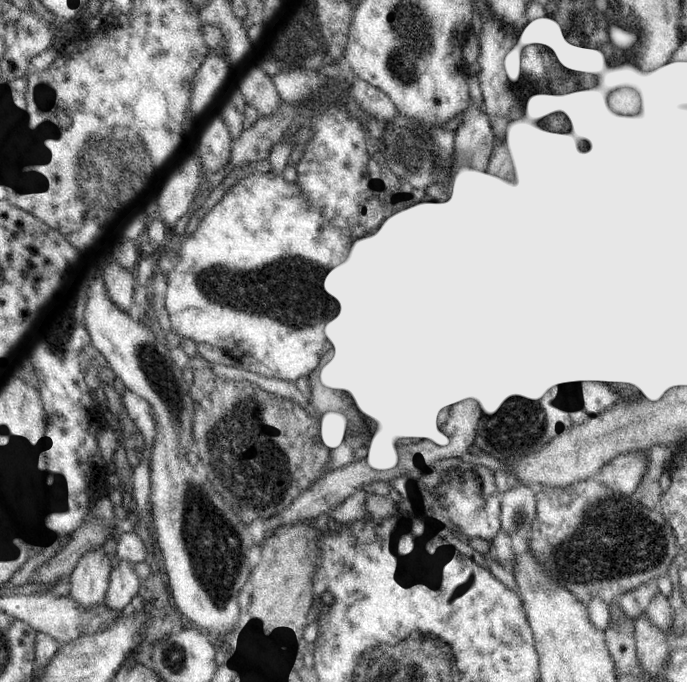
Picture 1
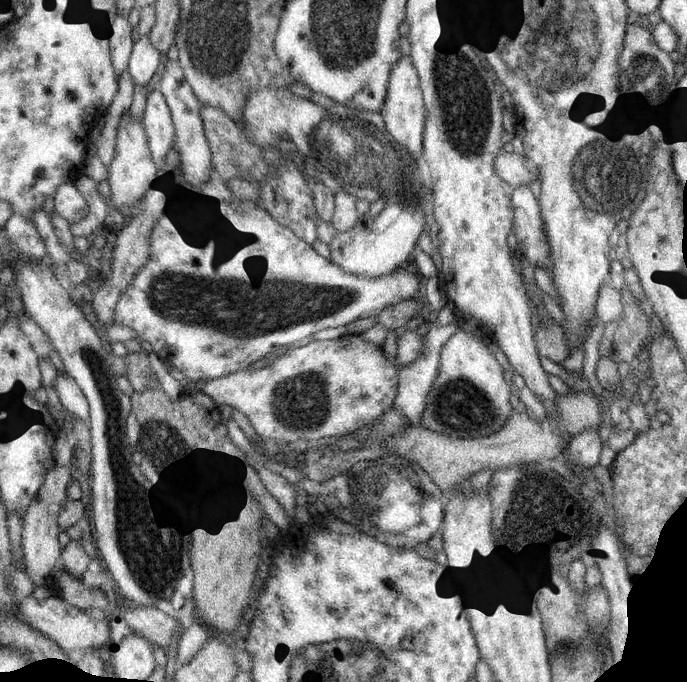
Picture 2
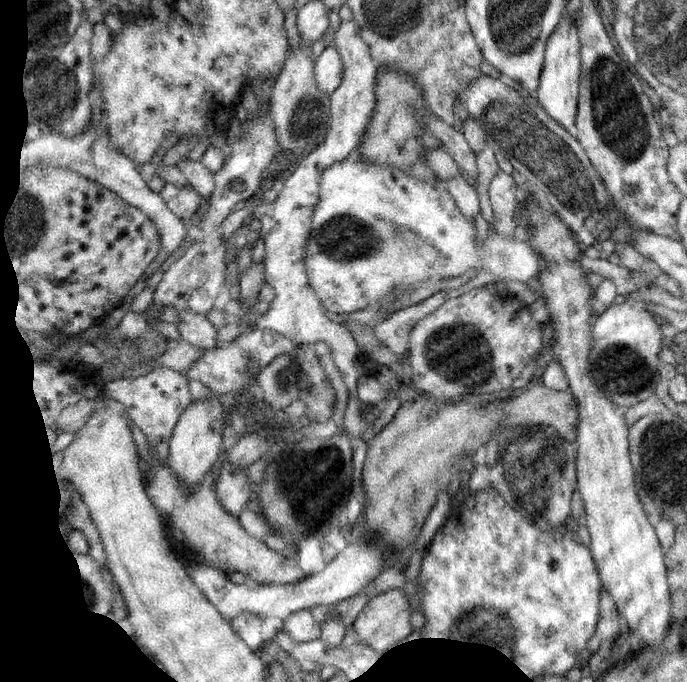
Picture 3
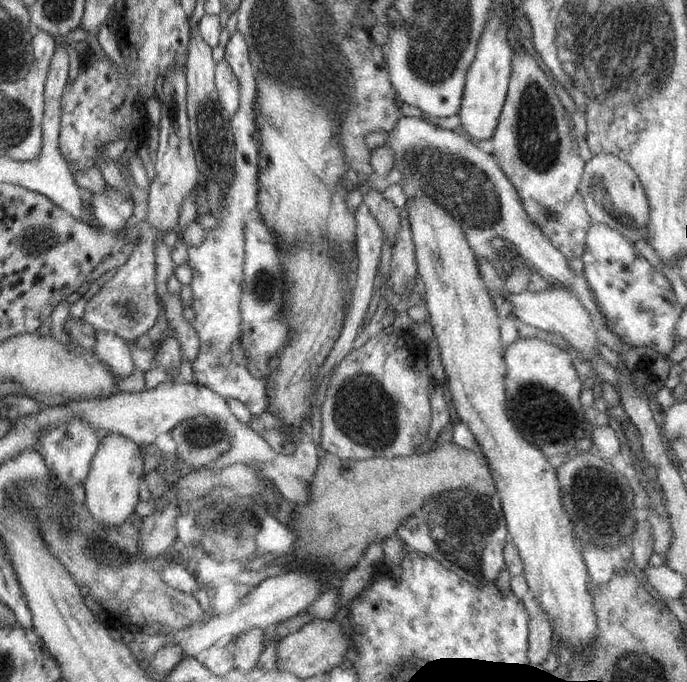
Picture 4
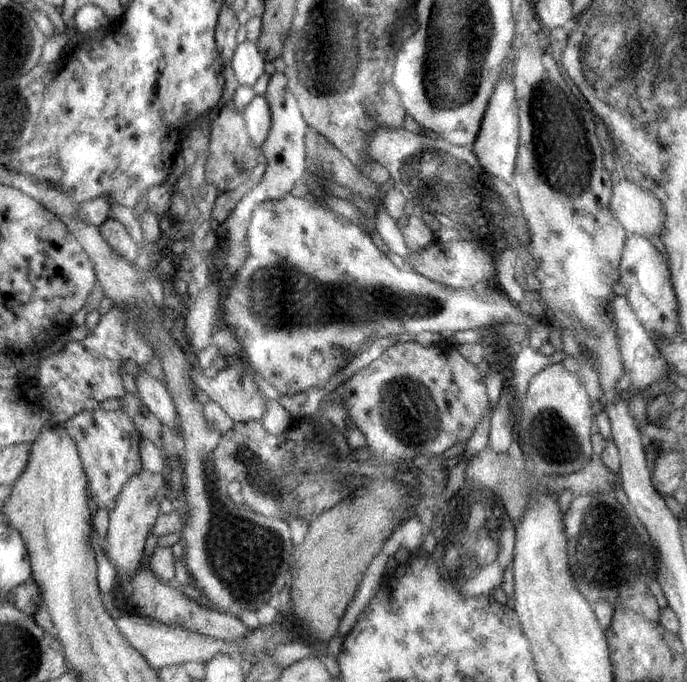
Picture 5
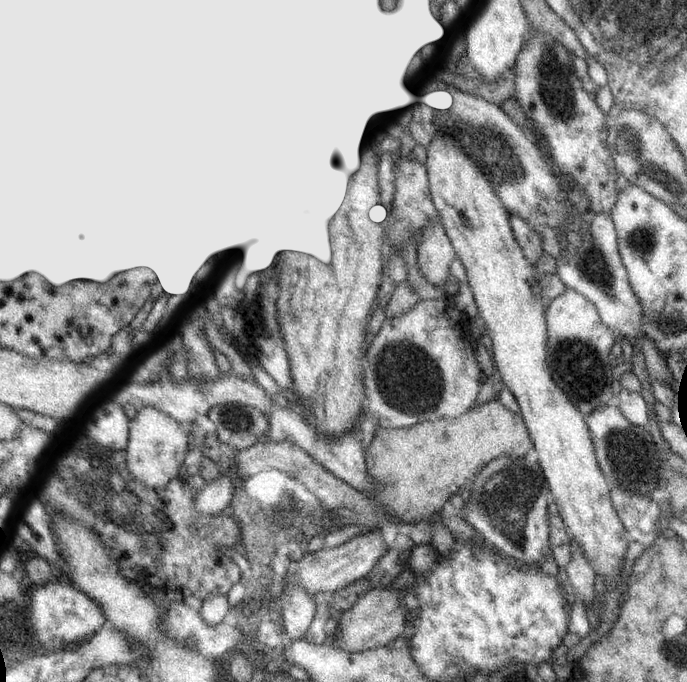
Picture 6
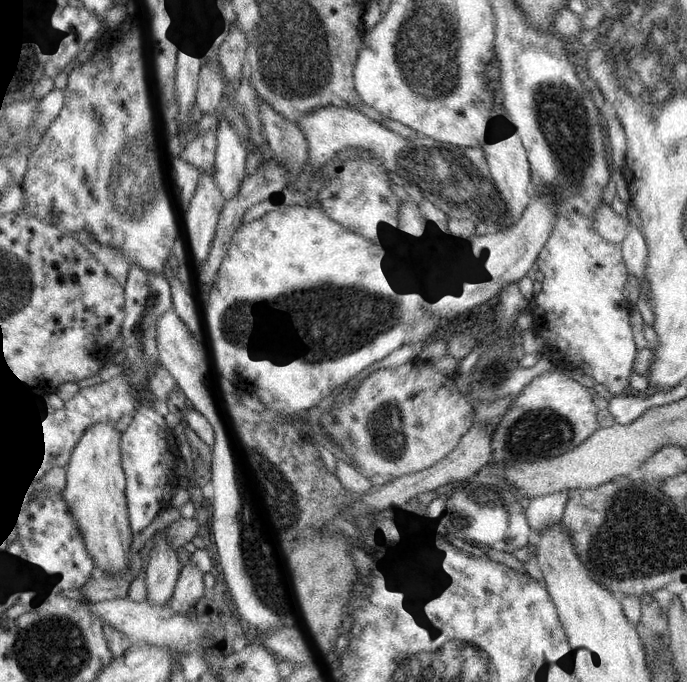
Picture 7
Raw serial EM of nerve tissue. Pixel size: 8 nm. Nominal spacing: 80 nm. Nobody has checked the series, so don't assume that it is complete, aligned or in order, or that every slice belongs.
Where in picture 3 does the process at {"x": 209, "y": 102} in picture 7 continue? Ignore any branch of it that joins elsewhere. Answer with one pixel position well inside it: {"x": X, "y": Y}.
{"x": 311, "y": 19}

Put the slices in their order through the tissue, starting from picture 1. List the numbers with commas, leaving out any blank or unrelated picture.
1, 7, 2, 5, 3, 4, 6

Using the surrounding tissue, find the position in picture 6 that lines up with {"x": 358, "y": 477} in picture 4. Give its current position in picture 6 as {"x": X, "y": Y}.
{"x": 406, "y": 447}

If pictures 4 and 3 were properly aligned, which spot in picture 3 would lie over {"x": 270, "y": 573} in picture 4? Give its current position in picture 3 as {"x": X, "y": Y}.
{"x": 354, "y": 530}

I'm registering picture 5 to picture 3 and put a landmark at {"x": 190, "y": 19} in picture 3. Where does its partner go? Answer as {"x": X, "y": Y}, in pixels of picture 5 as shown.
{"x": 139, "y": 45}

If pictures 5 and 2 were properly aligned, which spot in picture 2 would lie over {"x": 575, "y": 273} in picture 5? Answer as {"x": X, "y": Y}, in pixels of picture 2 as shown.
{"x": 470, "y": 231}

